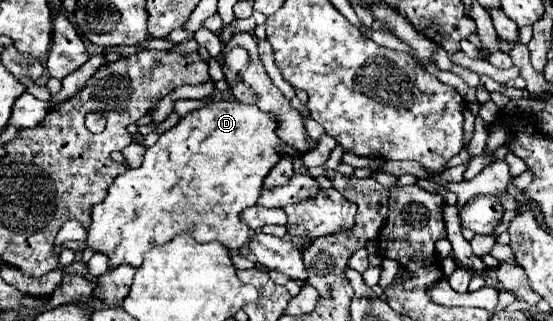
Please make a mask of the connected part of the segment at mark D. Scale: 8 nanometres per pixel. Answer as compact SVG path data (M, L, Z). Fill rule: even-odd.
M209 99L209 105L205 109L187 113L173 129L165 131L155 147L147 149L141 167L127 169L125 173L117 175L103 203L91 209L87 239L65 241L63 249L71 249L73 253L83 253L85 249L103 253L109 257L109 269L115 269L119 265L141 267L145 251L157 245L165 245L175 235L187 231L193 235L195 241L219 241L227 249L241 249L251 235L247 223L241 221L241 211L257 203L257 195L261 193L265 175L281 159L275 151L283 151L297 159L297 153L279 141L275 129L275 119L269 113L259 111L255 105Z

